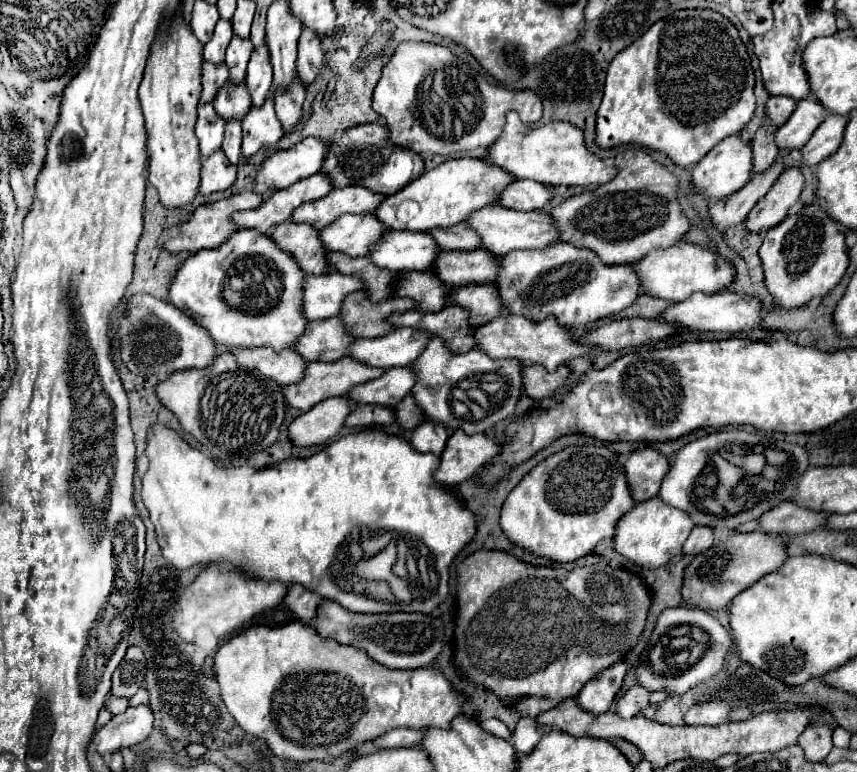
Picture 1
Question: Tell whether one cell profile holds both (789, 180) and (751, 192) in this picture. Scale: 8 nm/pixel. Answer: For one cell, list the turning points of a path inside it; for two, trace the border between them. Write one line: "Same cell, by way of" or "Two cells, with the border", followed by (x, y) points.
Two cells, with the border (746, 220), (754, 205), (768, 193), (772, 185), (776, 183), (778, 177), (782, 174), (782, 171), (789, 164)

